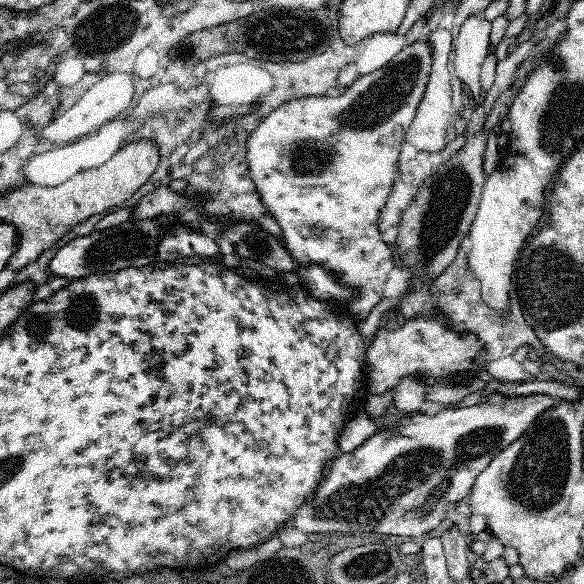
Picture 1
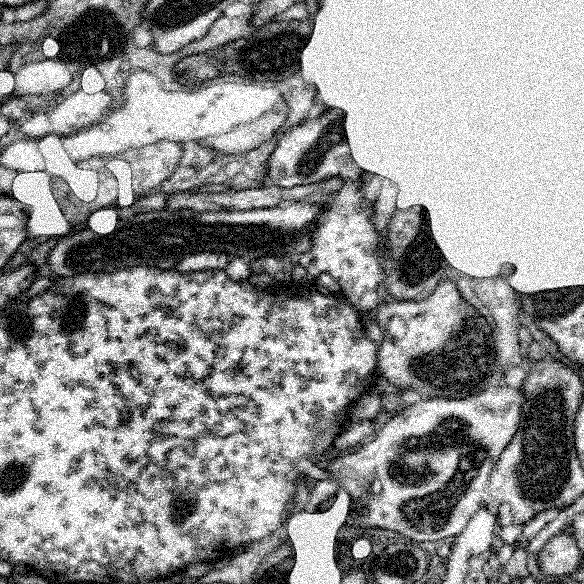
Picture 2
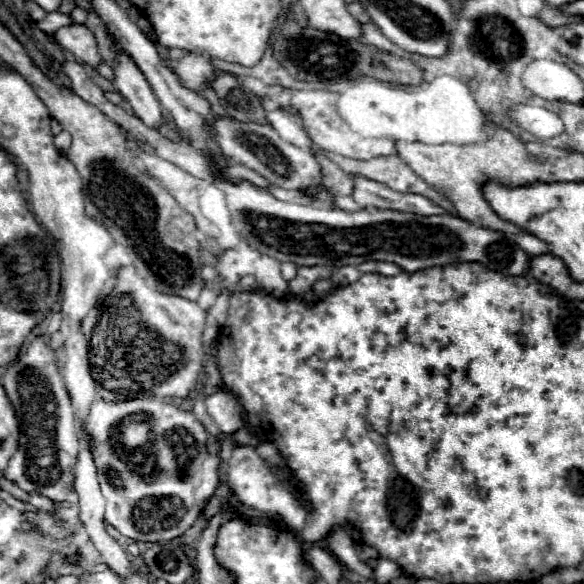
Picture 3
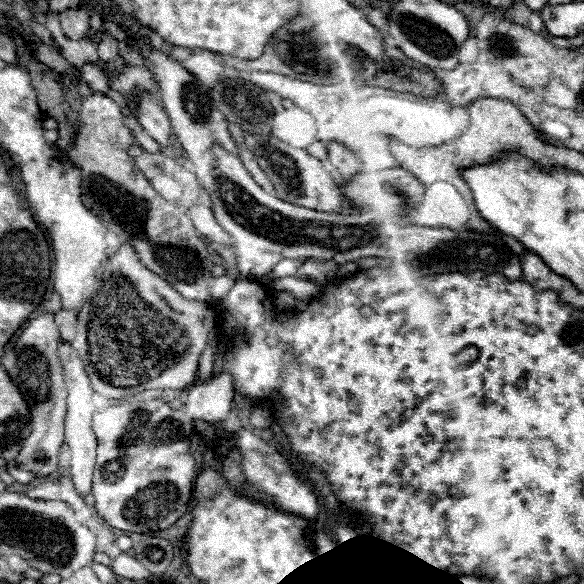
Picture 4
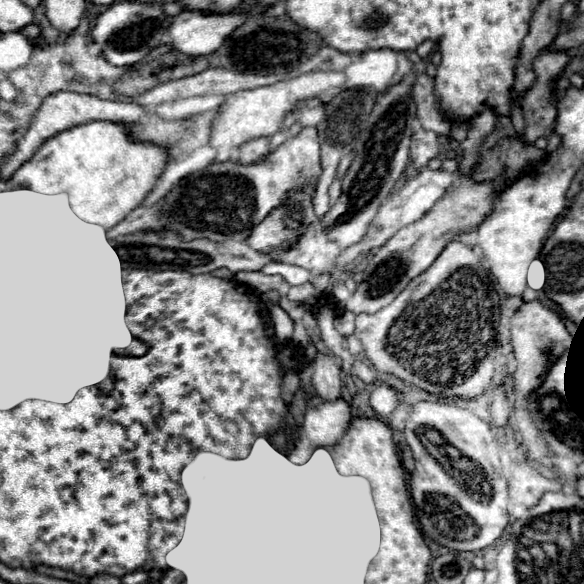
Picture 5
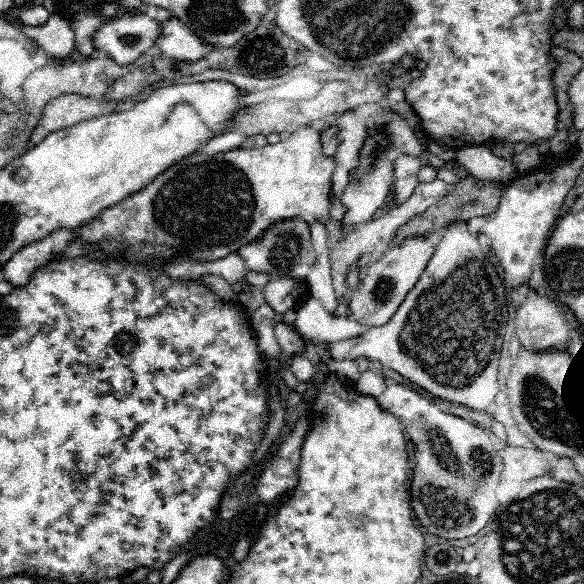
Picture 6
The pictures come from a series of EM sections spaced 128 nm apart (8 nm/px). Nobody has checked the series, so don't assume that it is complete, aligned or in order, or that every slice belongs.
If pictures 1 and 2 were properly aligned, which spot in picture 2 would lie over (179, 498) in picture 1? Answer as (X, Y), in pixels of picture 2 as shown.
(182, 502)

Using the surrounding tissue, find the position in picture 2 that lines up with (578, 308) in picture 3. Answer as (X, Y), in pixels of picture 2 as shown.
(5, 308)

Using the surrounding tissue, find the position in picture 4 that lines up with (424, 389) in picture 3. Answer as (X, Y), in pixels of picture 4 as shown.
(422, 381)

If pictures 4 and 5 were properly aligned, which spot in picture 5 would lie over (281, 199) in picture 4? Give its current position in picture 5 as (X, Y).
(305, 206)

